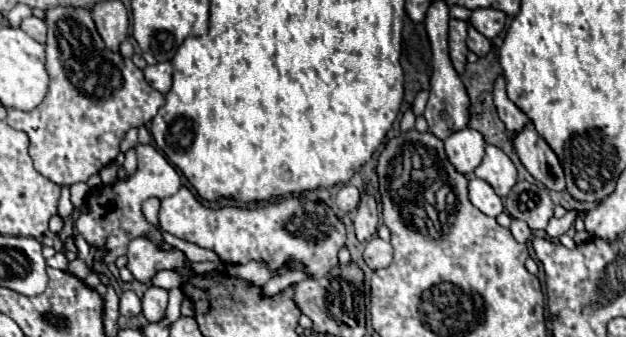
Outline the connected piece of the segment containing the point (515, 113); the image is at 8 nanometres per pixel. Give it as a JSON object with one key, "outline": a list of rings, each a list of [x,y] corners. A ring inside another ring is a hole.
{"outline":[[[497,76],[495,84],[493,84],[493,100],[495,100],[497,114],[499,114],[499,118],[503,120],[503,124],[507,126],[507,130],[509,130],[511,134],[513,134],[513,132],[519,132],[519,130],[525,126],[527,116],[507,98],[503,76]]]}

